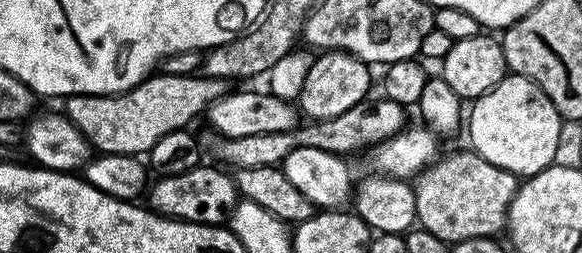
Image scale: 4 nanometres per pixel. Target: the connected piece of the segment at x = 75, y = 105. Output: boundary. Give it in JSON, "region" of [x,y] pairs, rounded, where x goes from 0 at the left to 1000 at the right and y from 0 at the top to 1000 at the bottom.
{"region":[[[271,285],[211,372],[122,372],[112,391],[110,451],[143,526],[163,597],[175,609],[244,617],[263,585],[268,553],[289,538],[289,522],[321,510],[328,494],[325,482],[338,451],[352,455],[363,411],[390,368],[390,328],[380,308],[356,308],[332,292],[296,300]]]}

